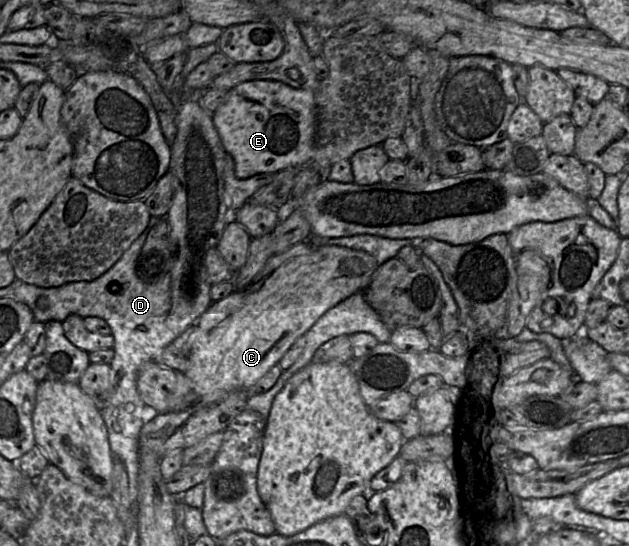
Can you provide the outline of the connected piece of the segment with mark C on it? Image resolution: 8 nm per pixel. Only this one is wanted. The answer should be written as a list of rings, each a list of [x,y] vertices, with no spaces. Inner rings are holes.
[[[308,240],[271,256],[248,287],[212,302],[191,325],[193,331],[188,339],[189,367],[184,376],[197,394],[197,404],[216,403],[234,389],[252,389],[324,313],[351,295],[365,290],[378,266],[376,259],[365,251],[335,245],[313,246]]]

